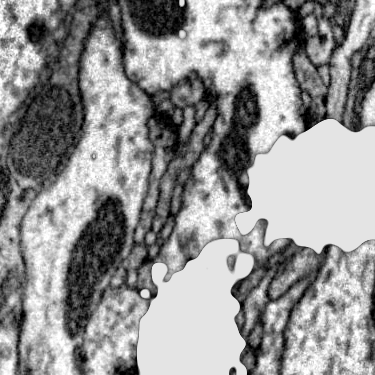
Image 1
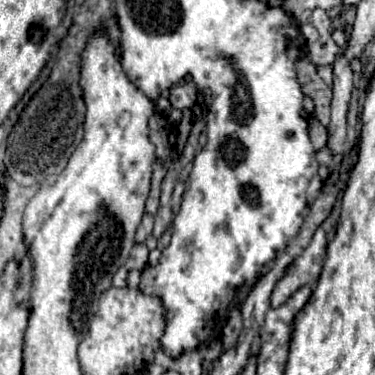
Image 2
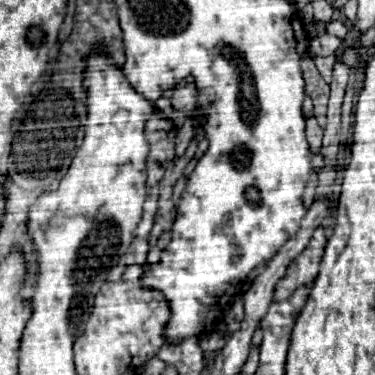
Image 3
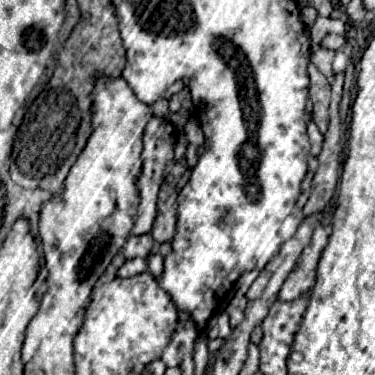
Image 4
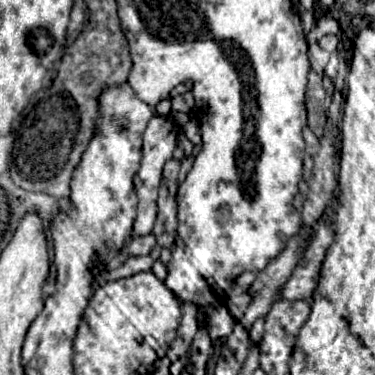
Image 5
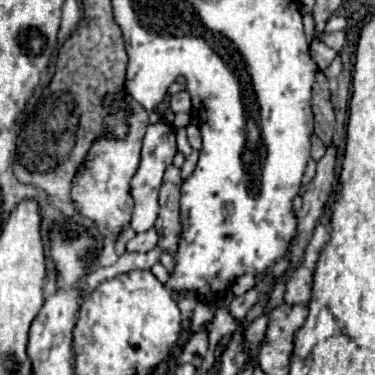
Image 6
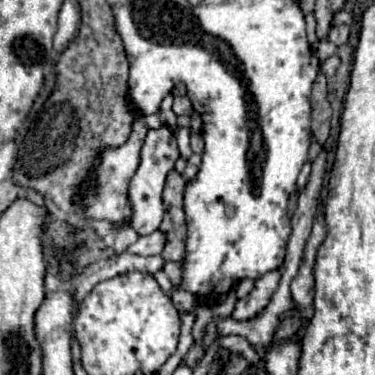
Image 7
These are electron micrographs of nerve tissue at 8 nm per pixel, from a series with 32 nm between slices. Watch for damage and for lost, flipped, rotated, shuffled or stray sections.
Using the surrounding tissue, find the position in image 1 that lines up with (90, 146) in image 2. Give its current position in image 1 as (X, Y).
(89, 147)

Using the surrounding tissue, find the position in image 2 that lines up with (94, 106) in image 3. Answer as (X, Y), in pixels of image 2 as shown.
(94, 104)

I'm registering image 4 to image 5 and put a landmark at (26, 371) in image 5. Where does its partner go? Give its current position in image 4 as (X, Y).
(28, 366)

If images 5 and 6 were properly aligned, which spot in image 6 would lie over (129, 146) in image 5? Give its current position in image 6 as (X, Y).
(128, 149)

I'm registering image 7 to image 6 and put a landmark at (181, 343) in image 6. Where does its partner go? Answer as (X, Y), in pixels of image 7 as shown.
(179, 349)

